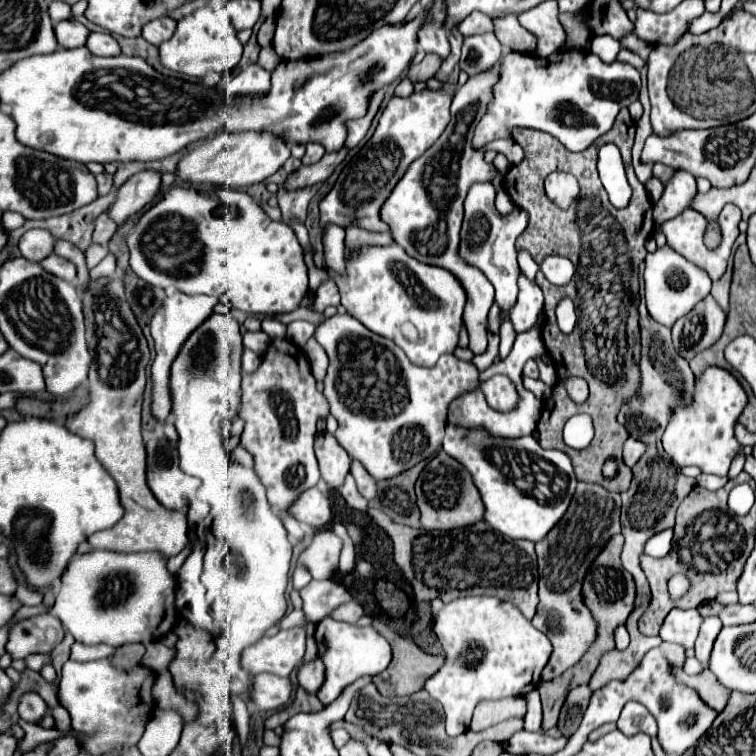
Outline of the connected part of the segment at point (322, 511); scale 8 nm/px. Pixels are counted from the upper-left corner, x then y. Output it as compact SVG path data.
M311 488L299 496L299 500L293 504L291 514L313 528L323 528L333 520L333 508L329 496L325 496L321 490Z

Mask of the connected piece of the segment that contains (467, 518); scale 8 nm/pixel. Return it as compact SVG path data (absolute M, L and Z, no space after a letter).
M439 452L423 470L419 484L415 484L417 492L417 504L421 510L421 526L425 530L453 530L471 526L483 520L485 506L481 500L481 494L477 492L477 486L473 484L471 474L463 464L459 464L455 458L451 458L445 452Z

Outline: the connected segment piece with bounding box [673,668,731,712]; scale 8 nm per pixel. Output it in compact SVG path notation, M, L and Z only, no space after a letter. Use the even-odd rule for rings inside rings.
M673 668L673 674L678 682L697 690L701 699L717 712L726 706L731 690L723 686L711 671L705 669L701 674L688 676L681 669Z

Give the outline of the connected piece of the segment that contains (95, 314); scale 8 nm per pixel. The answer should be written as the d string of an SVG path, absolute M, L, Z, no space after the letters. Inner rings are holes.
M103 278L99 282L93 282L93 280L89 282L89 288L83 292L83 314L85 314L87 342L91 344L91 356L93 356L91 372L89 372L91 400L87 404L87 408L83 408L83 412L69 416L65 426L69 432L83 436L87 440L93 440L95 456L105 466L105 470L115 478L119 496L121 496L121 504L125 508L125 516L115 528L107 530L107 532L97 532L87 542L97 550L111 550L111 552L125 552L125 554L129 554L129 552L161 552L161 556L165 560L169 560L187 548L189 524L187 524L185 512L163 508L163 504L157 502L157 498L153 496L153 492L147 486L146 448L143 438L141 438L141 406L143 406L143 390L147 384L145 366L149 362L147 340L125 300L123 284L119 284L119 280L115 280L115 278L109 278L109 280Z

